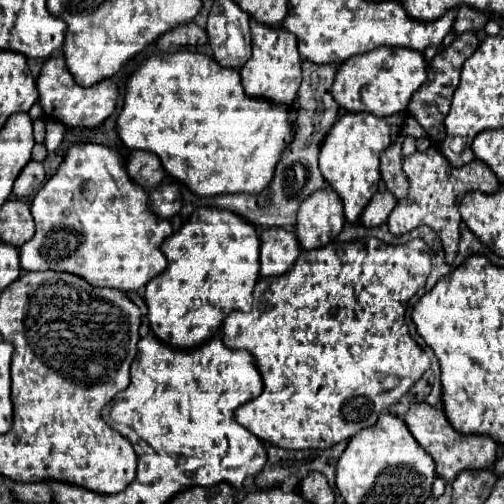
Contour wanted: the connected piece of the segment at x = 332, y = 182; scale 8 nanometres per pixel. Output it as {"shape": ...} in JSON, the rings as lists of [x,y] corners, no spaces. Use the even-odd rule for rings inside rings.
{"shape":[[[346,113],[334,123],[332,131],[324,139],[318,163],[320,173],[330,189],[342,199],[346,221],[358,223],[360,213],[376,193],[380,181],[380,153],[400,135],[404,119],[406,113],[396,113],[390,117],[376,117],[372,113]]]}

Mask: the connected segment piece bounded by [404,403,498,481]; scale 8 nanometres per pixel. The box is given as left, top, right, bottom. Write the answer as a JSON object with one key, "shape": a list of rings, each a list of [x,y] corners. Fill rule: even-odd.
{"shape":[[[412,403],[410,409],[404,415],[404,423],[412,437],[418,441],[418,445],[434,459],[436,463],[436,475],[454,481],[454,477],[462,471],[474,471],[474,469],[492,469],[496,461],[496,449],[498,445],[494,439],[486,435],[462,435],[454,431],[444,415],[442,409],[430,407],[426,403]]]}

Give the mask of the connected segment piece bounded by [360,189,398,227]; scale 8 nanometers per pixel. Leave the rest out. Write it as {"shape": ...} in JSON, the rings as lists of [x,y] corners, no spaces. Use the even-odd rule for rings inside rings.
{"shape":[[[386,189],[378,191],[374,195],[374,199],[368,203],[366,211],[362,213],[360,223],[366,225],[366,227],[376,227],[376,225],[386,223],[388,215],[396,207],[396,203],[398,203],[398,199],[394,199],[394,195],[390,195],[390,191],[386,191]]]}

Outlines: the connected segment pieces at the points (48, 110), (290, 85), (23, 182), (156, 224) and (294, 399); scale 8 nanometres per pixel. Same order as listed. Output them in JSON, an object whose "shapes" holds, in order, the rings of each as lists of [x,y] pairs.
{"shapes":[[[[50,57],[42,71],[40,77],[36,81],[38,93],[40,93],[40,105],[44,109],[44,117],[58,121],[66,127],[88,127],[94,129],[98,127],[104,119],[108,119],[112,115],[112,111],[116,109],[116,99],[118,99],[118,87],[112,79],[104,79],[100,83],[96,83],[94,87],[80,87],[70,71],[66,69],[66,63],[62,57]]],[[[254,19],[250,27],[252,27],[252,57],[240,71],[246,95],[266,99],[276,105],[292,107],[298,95],[298,87],[302,83],[302,71],[300,71],[302,61],[298,55],[294,35],[290,35],[282,27],[264,27],[262,23],[254,23]]],[[[30,161],[18,175],[16,183],[14,183],[14,195],[16,197],[30,197],[32,193],[36,193],[42,183],[44,183],[44,167],[42,163],[36,163],[36,161]]],[[[94,143],[70,147],[58,173],[34,195],[32,217],[36,221],[36,235],[20,247],[20,267],[24,271],[64,271],[96,287],[112,287],[128,293],[138,291],[168,267],[160,245],[172,235],[172,227],[166,219],[150,211],[148,193],[128,177],[124,157],[110,147]]],[[[358,239],[354,243],[330,243],[326,247],[314,249],[314,251],[302,251],[298,255],[294,267],[286,275],[260,279],[254,289],[254,303],[248,313],[244,311],[232,311],[226,315],[222,323],[222,341],[230,349],[246,349],[254,355],[256,367],[264,381],[264,391],[260,397],[248,401],[246,405],[238,407],[236,421],[246,427],[250,433],[254,433],[258,439],[268,441],[282,449],[330,449],[340,441],[350,441],[358,431],[372,427],[382,411],[386,411],[390,405],[394,405],[430,367],[428,355],[424,355],[422,347],[410,337],[408,327],[404,323],[406,307],[410,297],[416,295],[418,289],[424,287],[426,279],[430,275],[430,247],[422,239],[408,241],[406,245],[386,245],[378,239]]]]}

